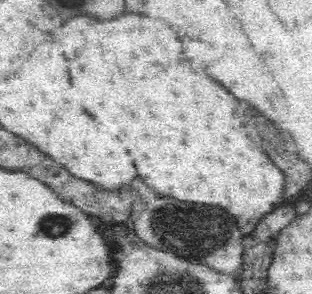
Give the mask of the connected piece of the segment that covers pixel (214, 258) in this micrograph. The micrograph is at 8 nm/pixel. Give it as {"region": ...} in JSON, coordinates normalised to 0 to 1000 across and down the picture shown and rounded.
{"region":[[[506,673],[471,690],[462,721],[429,748],[426,789],[474,833],[647,895],[686,918],[760,939],[785,854],[779,796],[750,738],[683,701],[635,701],[609,687],[571,687],[551,673]]]}

